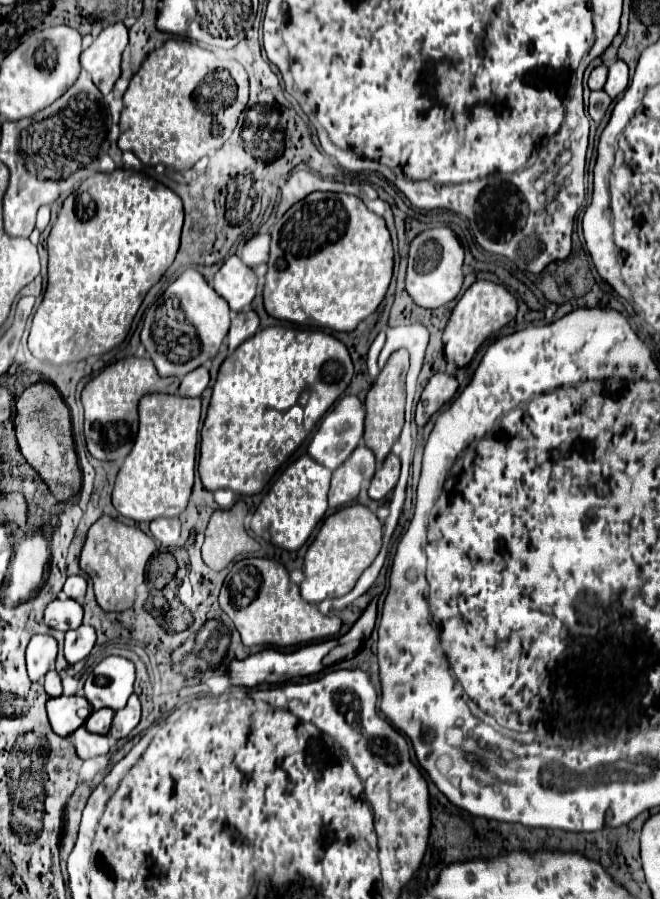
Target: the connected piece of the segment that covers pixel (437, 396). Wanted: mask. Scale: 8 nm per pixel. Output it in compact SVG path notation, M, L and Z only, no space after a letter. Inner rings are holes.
M435 374L421 394L415 422L419 426L425 426L427 420L455 396L455 392L457 392L457 380L453 376Z

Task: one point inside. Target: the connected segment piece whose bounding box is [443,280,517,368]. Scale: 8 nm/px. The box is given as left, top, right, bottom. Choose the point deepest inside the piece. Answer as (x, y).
(485, 308)

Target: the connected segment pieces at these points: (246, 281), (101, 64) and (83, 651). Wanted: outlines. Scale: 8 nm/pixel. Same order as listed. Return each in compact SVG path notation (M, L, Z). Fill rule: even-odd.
M231 256L215 274L213 288L221 298L227 300L233 312L241 312L255 298L257 276L237 256Z
M123 22L103 28L95 42L83 50L81 66L91 74L95 86L109 94L121 74L121 54L127 46L127 28Z
M79 626L65 634L65 658L75 664L83 660L95 644L95 630L91 626Z

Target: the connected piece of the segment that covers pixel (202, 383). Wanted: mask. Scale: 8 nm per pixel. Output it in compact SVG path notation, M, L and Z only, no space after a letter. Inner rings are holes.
M199 366L181 380L179 396L201 396L207 384L209 384L209 370L207 366Z

